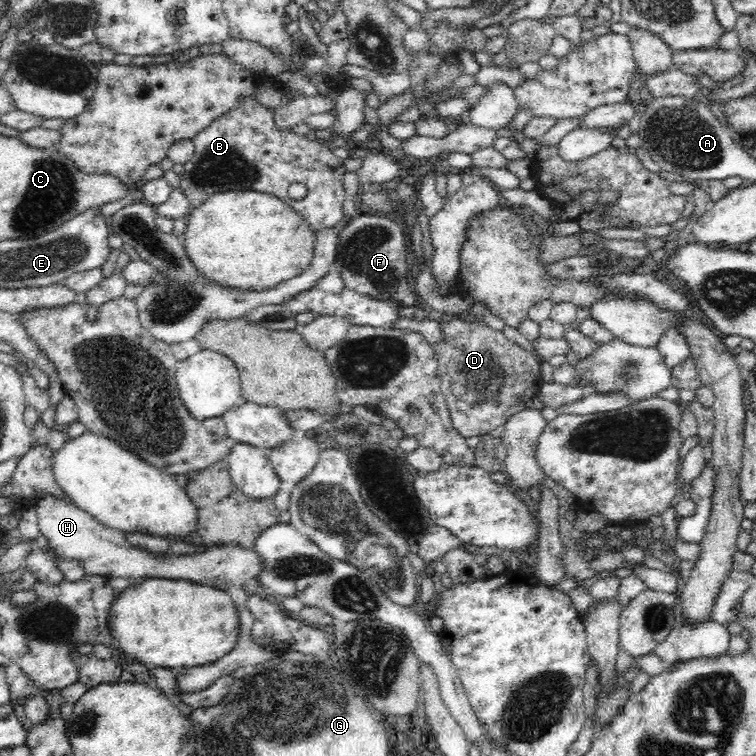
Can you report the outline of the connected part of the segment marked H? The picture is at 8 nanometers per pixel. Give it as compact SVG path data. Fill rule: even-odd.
M44 491L33 492L29 498L31 500L33 508L36 510L37 522L41 531L41 534L46 536L49 542L50 548L54 550L60 558L66 560L78 560L82 561L84 565L84 574L106 576L114 578L140 578L140 576L146 578L168 578L192 581L193 583L200 582L200 578L211 578L212 580L218 580L218 582L225 582L225 584L232 584L233 586L243 587L250 582L250 580L258 581L260 576L260 570L262 570L262 559L256 555L256 549L244 548L234 543L220 543L215 545L206 546L200 552L180 555L179 557L172 557L172 553L162 553L154 555L148 551L134 547L134 545L128 542L126 535L118 530L107 528L106 526L99 524L92 515L83 511L76 506L76 503L72 503L68 497L56 497L52 496Z

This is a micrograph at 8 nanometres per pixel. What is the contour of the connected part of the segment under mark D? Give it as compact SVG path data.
M457 316L446 317L440 321L439 327L442 331L442 338L437 342L436 346L436 358L438 359L438 371L441 379L441 392L446 397L446 402L450 411L450 418L452 419L452 426L460 435L468 438L469 436L476 436L482 434L488 434L494 428L502 427L503 424L508 420L508 412L512 406L516 404L523 404L529 400L533 400L537 393L541 389L541 375L540 375L540 364L538 360L531 355L528 351L521 347L515 341L509 340L502 331L494 330L488 327L485 323L478 322L464 322L459 320Z

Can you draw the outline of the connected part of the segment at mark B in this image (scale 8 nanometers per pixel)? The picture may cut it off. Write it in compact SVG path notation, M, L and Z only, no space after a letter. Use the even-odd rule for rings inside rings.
M246 96L236 108L230 108L199 132L194 138L195 152L184 165L184 171L179 175L179 185L193 208L198 208L210 195L224 191L254 190L274 194L300 213L310 227L320 231L325 228L335 228L345 222L342 204L344 204L344 184L342 176L346 174L342 159L336 157L332 150L322 145L322 140L310 141L290 129L279 129L274 121L273 112L262 106L254 96ZM294 182L306 185L307 194L301 199L291 199L288 186Z

